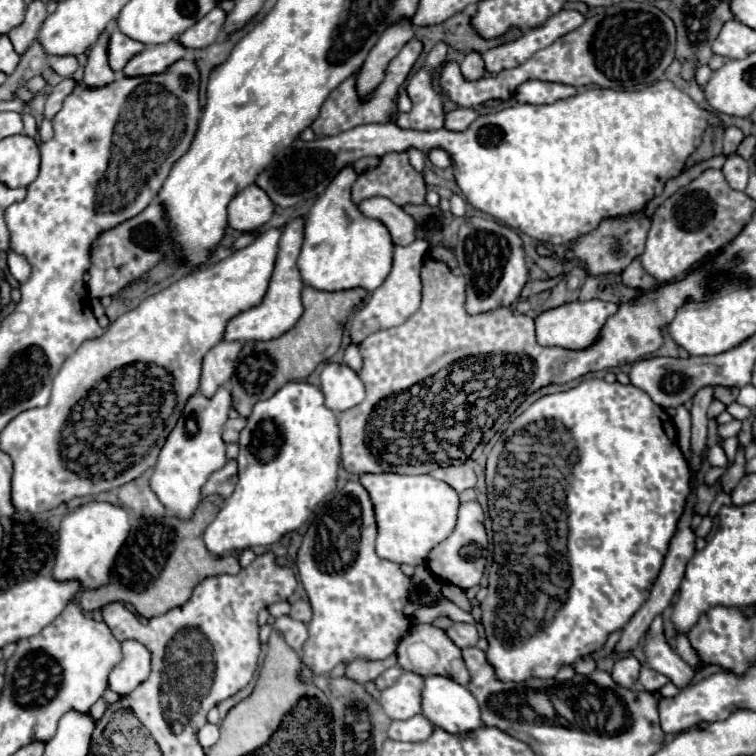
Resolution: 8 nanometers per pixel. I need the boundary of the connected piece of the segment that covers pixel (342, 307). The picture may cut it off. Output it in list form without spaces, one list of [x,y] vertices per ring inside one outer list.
[[[304,287],[302,291],[304,313],[288,333],[272,341],[256,341],[256,343],[246,343],[242,347],[236,361],[236,373],[230,379],[232,407],[242,417],[248,417],[258,401],[272,397],[288,381],[306,379],[322,361],[326,361],[330,355],[334,355],[340,349],[344,323],[350,311],[356,305],[360,305],[366,295],[368,291],[360,287],[336,291],[336,293],[312,291],[312,287]]]

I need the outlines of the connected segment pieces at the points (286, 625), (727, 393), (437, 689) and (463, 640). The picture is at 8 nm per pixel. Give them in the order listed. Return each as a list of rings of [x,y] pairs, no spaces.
[[[278,617],[276,621],[274,621],[274,629],[278,629],[278,631],[282,631],[284,633],[284,639],[286,639],[286,643],[294,649],[294,651],[302,651],[302,645],[306,643],[306,639],[308,639],[308,627],[304,625],[304,623],[300,623],[300,621],[294,621],[294,619],[290,619],[290,617]]]
[[[716,386],[714,388],[714,398],[722,401],[726,406],[736,401],[735,394],[738,394],[738,390],[733,390],[732,388]]]
[[[426,675],[422,683],[422,713],[430,723],[452,733],[482,727],[478,703],[466,687],[444,675]]]
[[[454,623],[446,633],[460,649],[474,647],[478,643],[478,631],[474,625],[468,625],[468,623]]]

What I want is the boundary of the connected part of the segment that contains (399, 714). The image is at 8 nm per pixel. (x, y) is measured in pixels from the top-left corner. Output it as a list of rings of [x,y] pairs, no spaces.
[[[404,671],[400,679],[380,691],[380,705],[390,719],[408,719],[420,713],[420,675]]]

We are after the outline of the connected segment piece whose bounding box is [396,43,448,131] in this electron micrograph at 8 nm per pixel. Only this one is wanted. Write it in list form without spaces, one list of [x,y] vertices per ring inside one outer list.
[[[438,43],[424,63],[424,67],[412,77],[408,83],[408,95],[412,99],[412,111],[402,113],[396,119],[396,125],[402,129],[418,129],[418,131],[434,131],[444,127],[444,107],[442,95],[432,87],[434,71],[446,61],[446,43]]]

